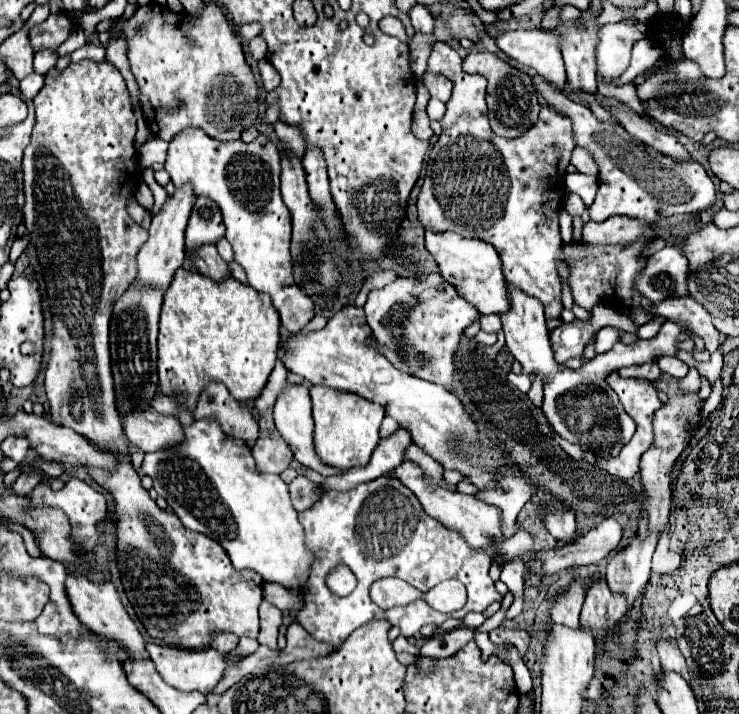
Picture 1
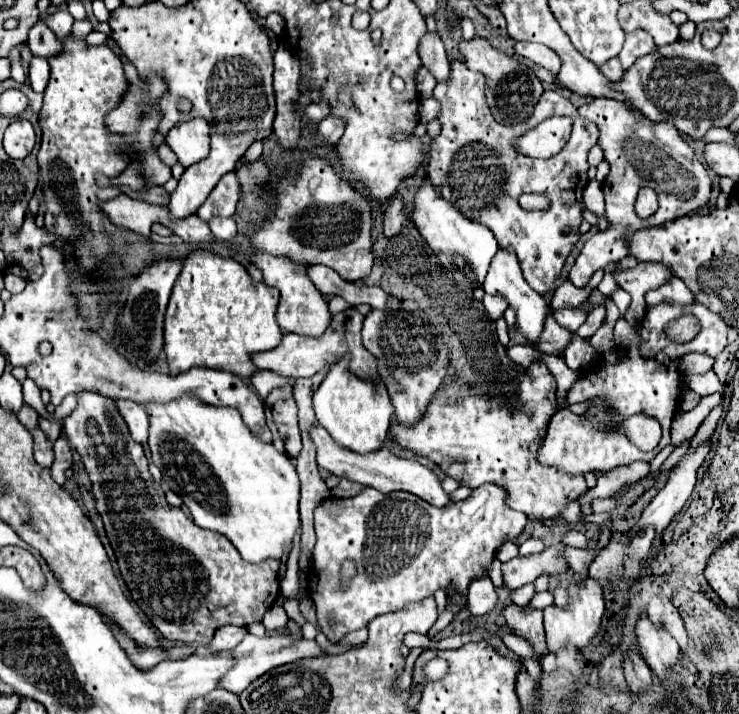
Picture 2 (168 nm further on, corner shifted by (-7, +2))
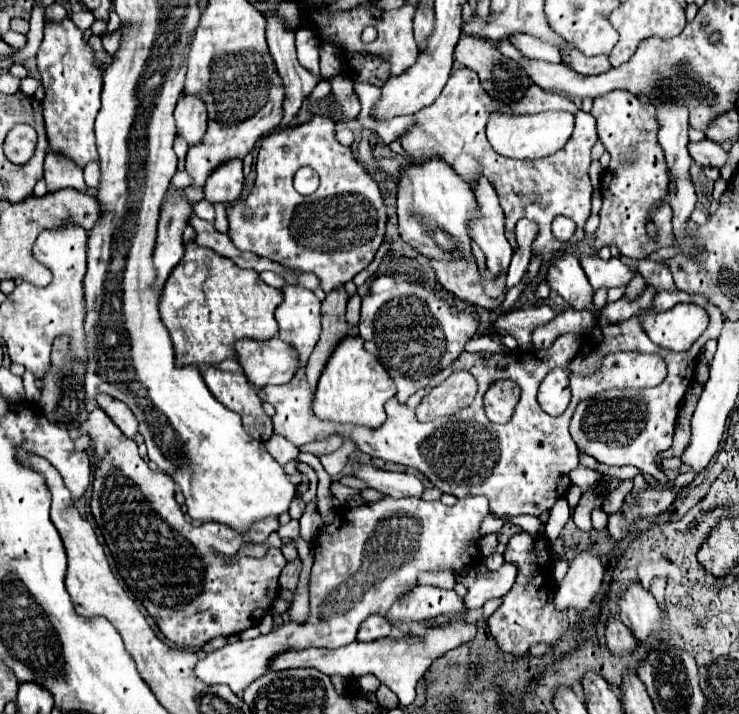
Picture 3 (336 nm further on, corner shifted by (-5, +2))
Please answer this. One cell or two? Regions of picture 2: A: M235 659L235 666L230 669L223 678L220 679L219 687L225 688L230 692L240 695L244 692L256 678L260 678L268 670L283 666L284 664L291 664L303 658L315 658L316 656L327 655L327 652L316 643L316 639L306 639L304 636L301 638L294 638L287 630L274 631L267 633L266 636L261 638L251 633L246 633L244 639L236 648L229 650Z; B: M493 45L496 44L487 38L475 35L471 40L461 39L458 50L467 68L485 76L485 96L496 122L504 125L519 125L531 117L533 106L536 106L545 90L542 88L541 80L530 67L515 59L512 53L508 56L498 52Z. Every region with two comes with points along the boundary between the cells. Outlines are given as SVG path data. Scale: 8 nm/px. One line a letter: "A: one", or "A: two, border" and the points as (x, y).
A: one
B: one

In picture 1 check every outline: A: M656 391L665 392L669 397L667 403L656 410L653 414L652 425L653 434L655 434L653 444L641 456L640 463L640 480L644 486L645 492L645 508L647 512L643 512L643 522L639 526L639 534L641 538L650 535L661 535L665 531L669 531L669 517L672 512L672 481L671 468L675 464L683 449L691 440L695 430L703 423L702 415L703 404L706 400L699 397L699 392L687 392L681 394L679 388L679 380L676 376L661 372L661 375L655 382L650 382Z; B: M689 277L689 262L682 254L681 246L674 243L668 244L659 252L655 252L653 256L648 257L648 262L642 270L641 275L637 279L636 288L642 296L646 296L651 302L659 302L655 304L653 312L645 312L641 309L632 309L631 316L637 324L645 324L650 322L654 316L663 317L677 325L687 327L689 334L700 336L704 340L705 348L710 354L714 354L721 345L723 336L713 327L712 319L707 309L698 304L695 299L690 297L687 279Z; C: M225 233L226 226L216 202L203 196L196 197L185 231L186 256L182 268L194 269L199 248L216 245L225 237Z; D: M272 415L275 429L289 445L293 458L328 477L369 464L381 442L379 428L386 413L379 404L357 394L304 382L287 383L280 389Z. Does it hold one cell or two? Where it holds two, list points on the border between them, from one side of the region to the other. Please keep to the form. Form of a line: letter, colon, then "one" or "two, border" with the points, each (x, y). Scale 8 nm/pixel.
A: one
B: two, border (689, 297), (668, 297), (659, 302)
C: one
D: two, border (310, 385), (308, 394), (313, 420), (314, 452), (327, 466), (341, 471)

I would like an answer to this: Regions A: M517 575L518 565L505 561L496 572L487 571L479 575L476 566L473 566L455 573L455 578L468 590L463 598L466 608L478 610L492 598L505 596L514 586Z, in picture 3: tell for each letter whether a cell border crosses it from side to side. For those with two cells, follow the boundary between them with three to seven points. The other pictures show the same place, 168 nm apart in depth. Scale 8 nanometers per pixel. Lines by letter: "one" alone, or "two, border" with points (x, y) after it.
A: one

